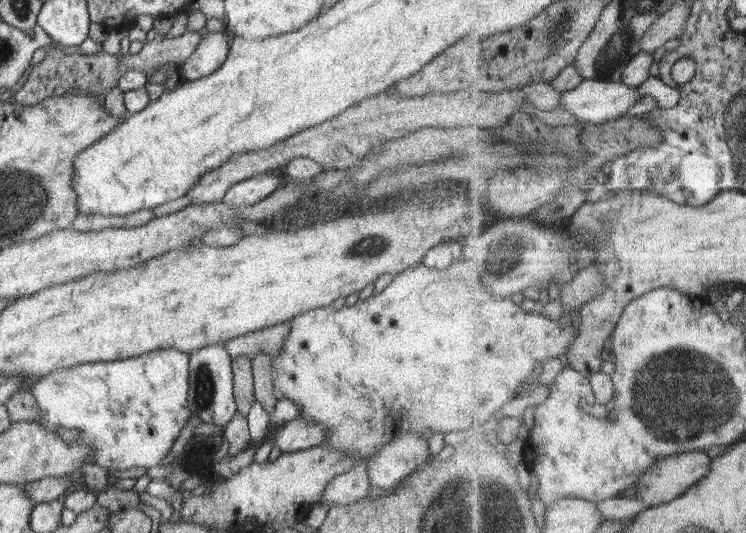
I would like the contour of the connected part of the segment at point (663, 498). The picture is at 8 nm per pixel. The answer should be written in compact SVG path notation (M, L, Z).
M705 450L690 451L659 459L650 470L644 472L642 478L637 482L639 491L637 498L649 504L650 507L681 499L690 488L711 473L712 463L712 456L706 454Z

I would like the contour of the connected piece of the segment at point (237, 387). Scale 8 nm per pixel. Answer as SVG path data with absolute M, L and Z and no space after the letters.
M242 355L231 361L231 365L234 379L233 395L237 410L247 416L252 403L255 401L251 360L246 355Z

